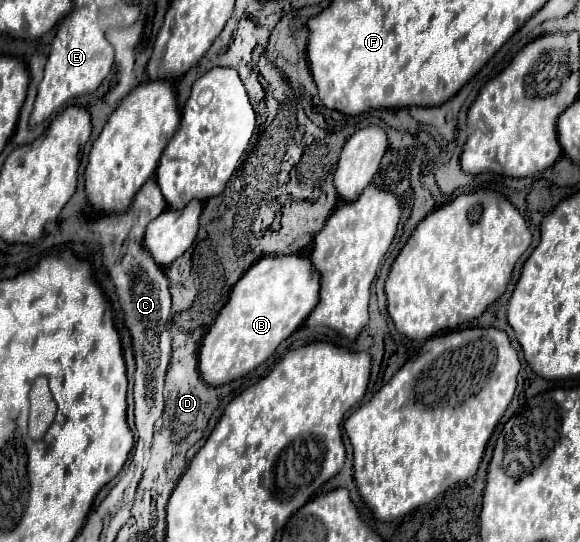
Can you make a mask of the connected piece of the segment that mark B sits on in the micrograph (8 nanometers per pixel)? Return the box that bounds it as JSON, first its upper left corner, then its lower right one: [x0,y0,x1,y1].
[199,255,321,385]

